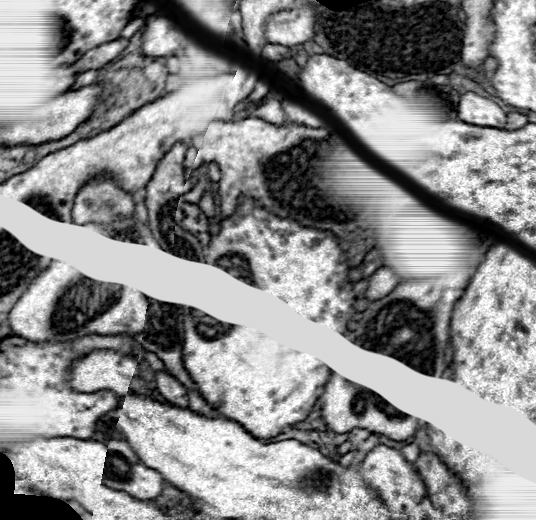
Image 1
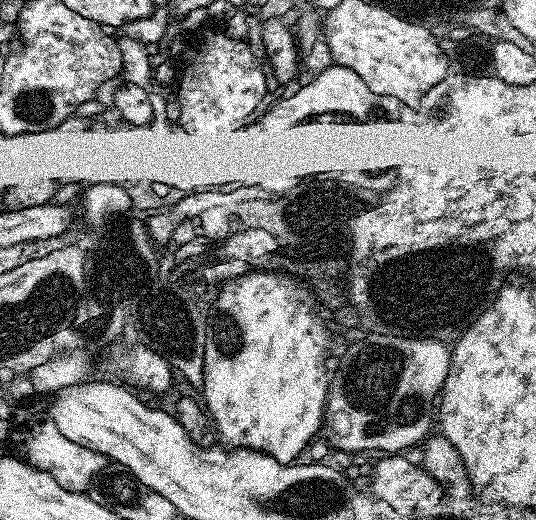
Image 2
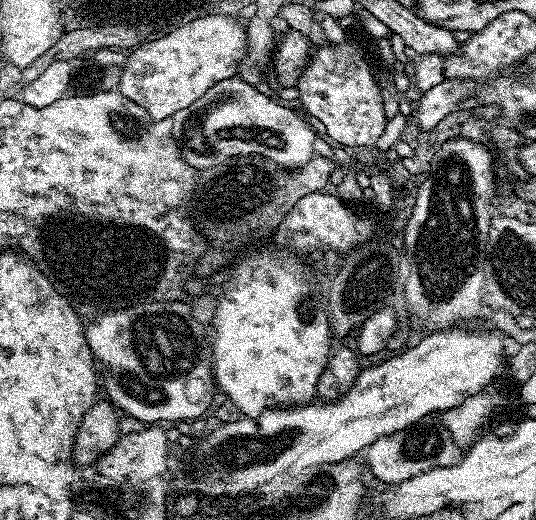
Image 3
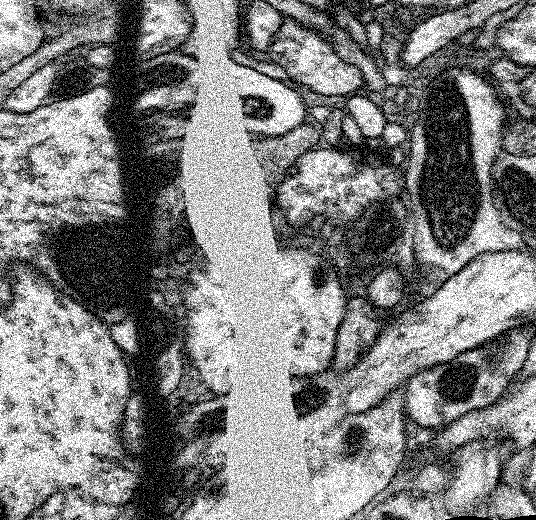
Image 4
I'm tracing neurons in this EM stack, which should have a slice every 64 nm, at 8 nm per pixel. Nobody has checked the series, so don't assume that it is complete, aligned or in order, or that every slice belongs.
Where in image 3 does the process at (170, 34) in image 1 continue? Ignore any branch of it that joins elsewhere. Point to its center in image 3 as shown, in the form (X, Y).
(439, 101)

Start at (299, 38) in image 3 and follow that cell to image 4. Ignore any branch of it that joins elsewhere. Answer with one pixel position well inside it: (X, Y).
(263, 21)

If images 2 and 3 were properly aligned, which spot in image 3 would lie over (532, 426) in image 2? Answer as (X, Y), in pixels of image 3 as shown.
(3, 399)

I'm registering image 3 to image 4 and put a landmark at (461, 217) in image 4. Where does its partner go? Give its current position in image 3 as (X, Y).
(454, 279)

